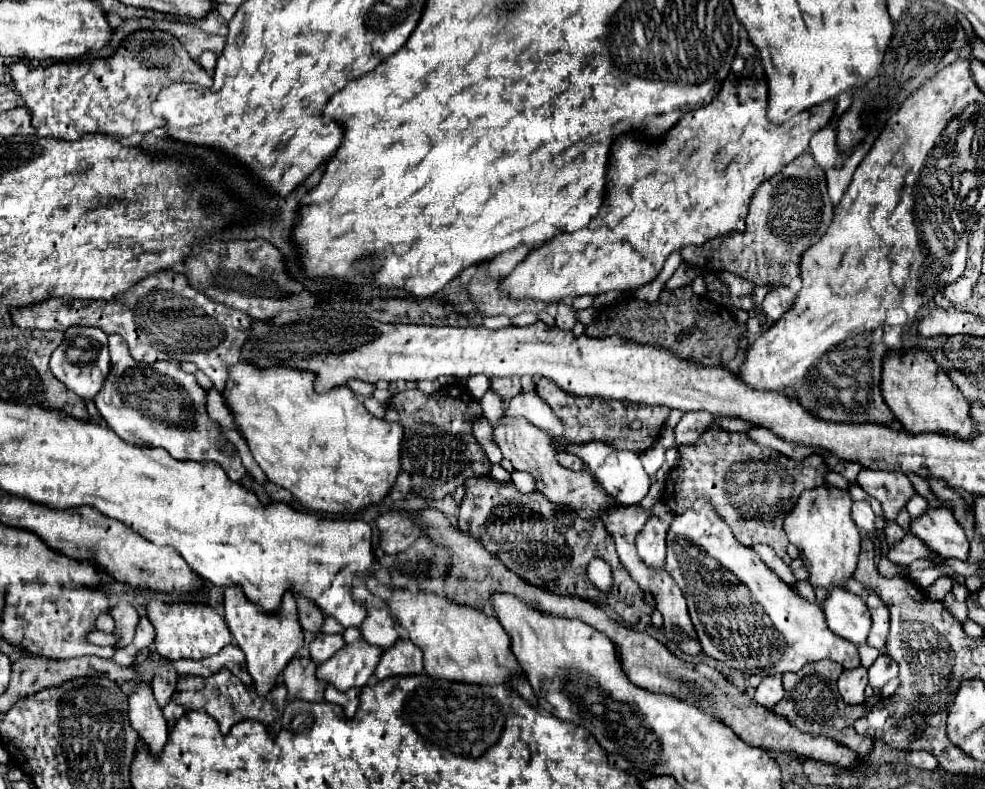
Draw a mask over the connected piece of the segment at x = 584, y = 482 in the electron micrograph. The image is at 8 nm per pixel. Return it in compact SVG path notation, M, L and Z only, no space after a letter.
M503 414L499 424L493 428L491 438L499 446L503 458L507 458L515 470L533 474L533 478L537 480L539 492L543 490L543 494L553 504L571 506L571 510L579 510L579 514L583 514L583 518L597 518L597 520L601 520L601 510L605 510L607 506L613 506L613 498L609 498L605 494L605 490L601 486L597 486L595 478L589 472L567 470L565 466L561 466L557 462L557 458L555 458L557 450L551 442L551 436L545 430L527 422L525 418L511 418L511 416Z

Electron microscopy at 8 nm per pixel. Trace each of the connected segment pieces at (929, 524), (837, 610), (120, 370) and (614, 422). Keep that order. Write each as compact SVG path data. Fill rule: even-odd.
M945 506L929 508L919 518L913 518L909 524L909 532L945 558L967 560L969 540L965 536L965 530L955 520L953 512Z
M833 588L823 602L823 612L827 616L829 628L841 638L853 642L855 646L867 640L871 630L871 614L861 596L843 588Z
M109 336L109 354L111 370L93 402L107 426L119 438L131 444L165 448L177 460L215 462L231 480L241 480L245 474L241 458L227 458L221 454L219 448L225 444L225 438L219 434L219 424L207 416L207 392L197 384L193 374L181 372L169 360L153 364L133 360L121 336Z
M547 378L537 382L537 392L555 410L555 414L563 420L567 440L571 440L571 442L605 440L605 442L611 442L617 450L633 450L639 454L657 442L659 432L661 432L661 428L669 416L667 406L641 406L641 404L635 406L635 404L627 404L627 402L619 402L619 400L577 398L573 394L559 390L559 386L555 386L555 382L547 382ZM633 420L639 420L643 424L645 432L633 432L631 428L629 428L629 432L625 432L625 428Z

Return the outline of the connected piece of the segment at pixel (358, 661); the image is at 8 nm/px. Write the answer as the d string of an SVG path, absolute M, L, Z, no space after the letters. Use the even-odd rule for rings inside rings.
M355 640L345 644L335 652L327 662L317 668L317 676L325 682L331 682L337 690L345 692L355 686L355 682L367 684L373 676L375 666L383 654L383 648L373 646L365 640Z

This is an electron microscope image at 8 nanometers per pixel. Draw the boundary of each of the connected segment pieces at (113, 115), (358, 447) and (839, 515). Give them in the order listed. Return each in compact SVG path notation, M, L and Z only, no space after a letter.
M135 30L121 46L107 58L83 60L83 62L55 62L51 66L31 68L23 62L9 66L15 90L21 94L27 110L31 112L31 124L39 136L53 136L61 140L79 140L89 132L103 132L115 138L129 136L133 132L153 132L157 128L157 118L151 114L151 104L157 94L173 82L197 82L205 88L213 84L211 76L187 54L183 44L165 30Z
M237 362L229 368L223 398L233 412L235 426L269 482L287 488L295 500L313 512L359 512L365 506L377 506L401 472L403 426L371 416L347 386L315 392L311 372L283 366L259 368L249 362Z
M821 486L815 490L805 490L783 522L789 542L801 550L811 582L817 586L827 588L831 584L841 584L845 580L845 570L853 570L857 566L861 536L851 518L851 506L853 500L847 490Z

